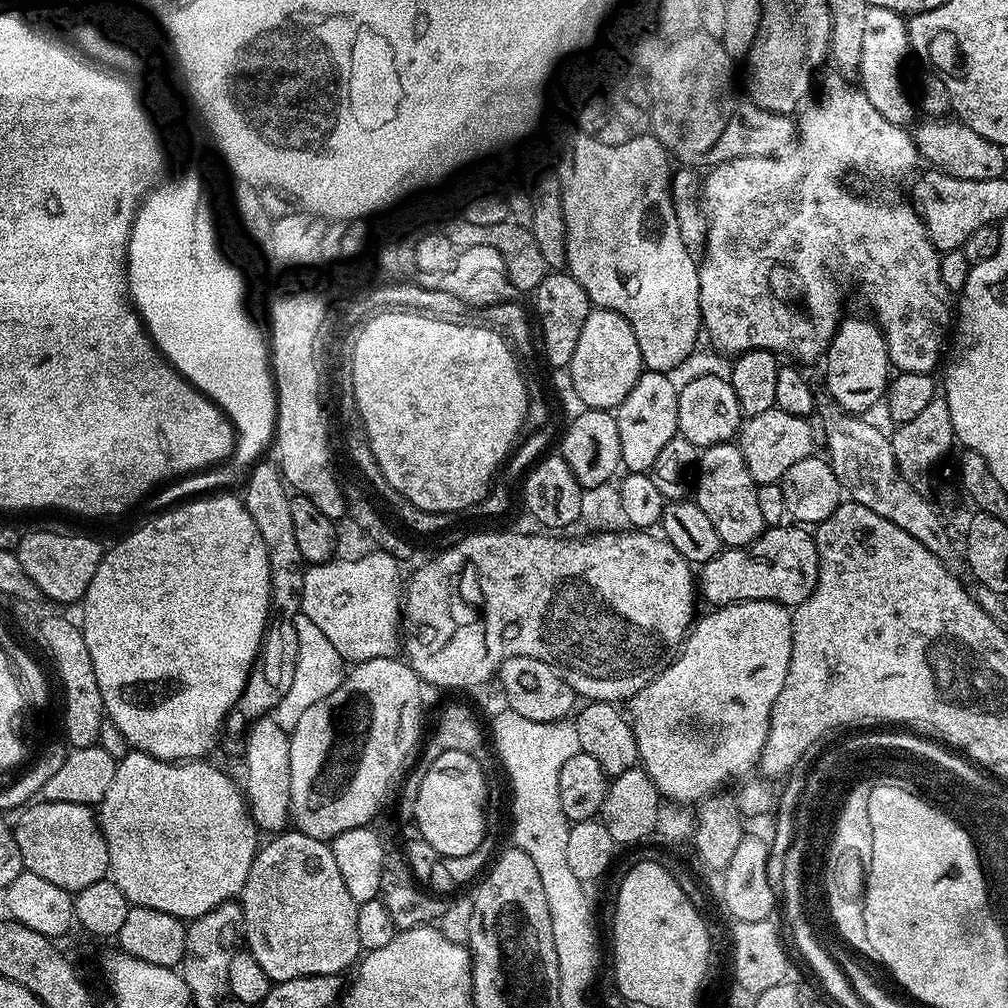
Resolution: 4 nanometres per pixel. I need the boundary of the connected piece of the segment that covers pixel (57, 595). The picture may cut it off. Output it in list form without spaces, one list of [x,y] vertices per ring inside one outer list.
[[[36,532],[21,539],[20,549],[15,554],[20,559],[22,570],[26,570],[45,601],[72,604],[75,600],[76,603],[83,601],[90,578],[94,578],[94,570],[98,570],[98,562],[105,551],[105,545],[88,536],[55,536],[52,532]]]

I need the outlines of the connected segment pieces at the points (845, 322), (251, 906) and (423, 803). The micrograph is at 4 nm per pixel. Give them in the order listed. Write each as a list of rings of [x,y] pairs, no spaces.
[[[845,315],[832,336],[832,343],[828,345],[827,360],[828,388],[826,392],[837,404],[844,407],[844,411],[853,414],[868,414],[879,400],[881,403],[885,399],[890,383],[888,372],[893,371],[892,359],[888,357],[884,331],[875,319],[863,320],[860,316]]]
[[[285,830],[279,834],[273,835],[268,845],[261,847],[256,853],[254,862],[250,866],[250,874],[246,874],[246,882],[244,888],[240,891],[238,903],[244,912],[244,927],[242,929],[243,939],[246,941],[247,951],[254,954],[254,958],[258,958],[262,970],[266,970],[266,974],[274,982],[302,978],[308,975],[336,975],[344,974],[344,971],[351,969],[353,965],[361,959],[362,949],[358,942],[358,910],[354,898],[350,898],[350,890],[346,890],[346,882],[342,882],[342,874],[338,870],[338,862],[332,853],[331,843],[319,840],[318,838],[310,838],[310,834],[302,834],[295,830]]]
[[[450,750],[427,765],[422,786],[418,786],[416,824],[421,828],[420,839],[430,842],[442,854],[470,854],[486,839],[484,799],[488,796],[488,784],[480,763],[470,752]]]

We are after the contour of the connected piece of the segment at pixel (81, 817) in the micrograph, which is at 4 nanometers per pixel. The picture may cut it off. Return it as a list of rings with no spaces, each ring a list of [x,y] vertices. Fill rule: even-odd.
[[[41,799],[29,803],[19,816],[14,831],[27,871],[73,894],[109,875],[106,838],[97,813],[89,805]]]

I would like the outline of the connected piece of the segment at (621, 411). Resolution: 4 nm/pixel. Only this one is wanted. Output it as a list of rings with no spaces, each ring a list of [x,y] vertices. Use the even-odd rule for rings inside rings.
[[[644,370],[629,396],[615,409],[618,438],[622,438],[620,462],[628,472],[648,472],[654,466],[654,458],[658,458],[666,444],[678,435],[679,391],[677,382],[672,379],[663,372]]]

